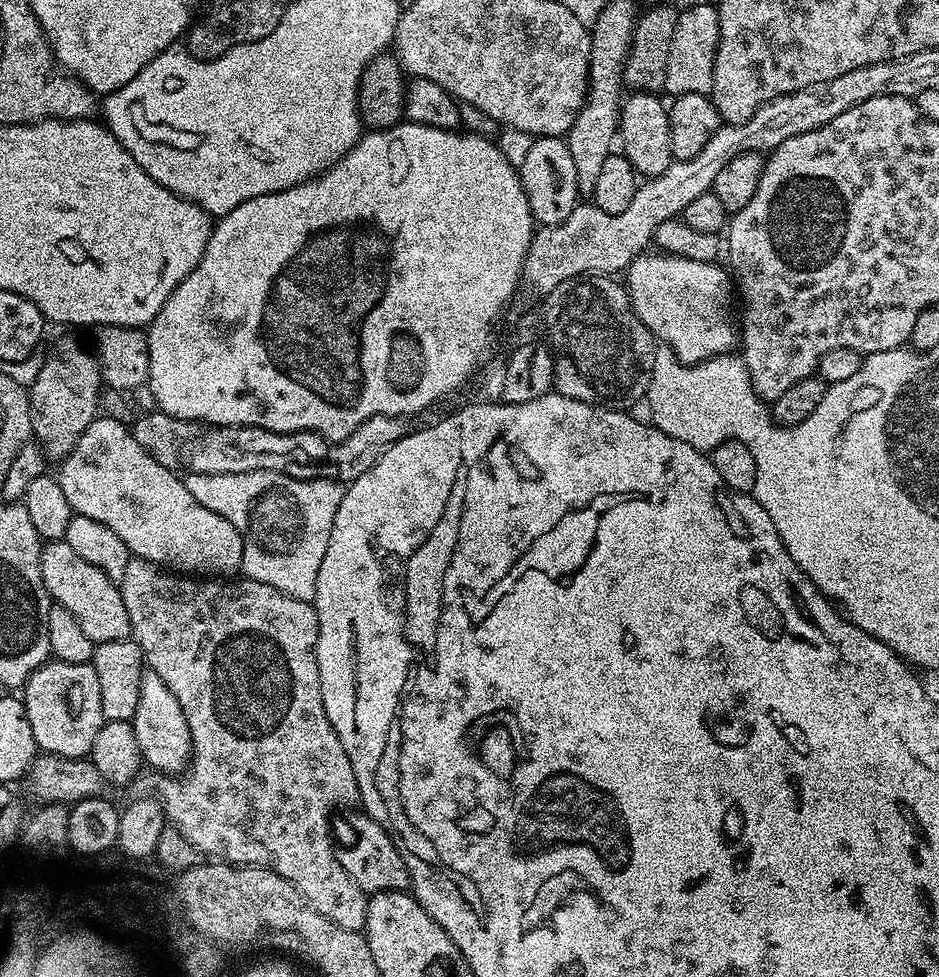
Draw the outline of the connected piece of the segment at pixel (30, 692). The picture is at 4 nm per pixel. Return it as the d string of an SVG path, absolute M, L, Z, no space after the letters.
M52 658L47 662L35 668L30 674L28 681L22 685L22 699L26 706L26 718L30 722L30 730L34 730L34 738L36 739L37 749L41 753L50 756L65 756L66 758L74 758L75 760L87 757L94 746L94 738L98 734L98 730L106 723L102 714L102 694L98 694L98 674L94 674L94 666L91 662L86 664L71 664L70 662L62 662L61 660Z

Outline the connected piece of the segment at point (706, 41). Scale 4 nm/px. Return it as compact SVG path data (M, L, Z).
M692 4L688 9L683 9L678 18L678 26L674 26L674 39L670 41L670 62L666 62L666 82L663 91L669 92L669 97L675 98L682 94L709 95L714 82L714 68L716 62L716 51L720 41L720 23L716 13L717 5Z

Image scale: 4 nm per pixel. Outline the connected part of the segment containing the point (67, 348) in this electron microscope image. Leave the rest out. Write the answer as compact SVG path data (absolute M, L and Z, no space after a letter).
M64 336L61 340L56 340L48 348L49 360L41 363L36 381L27 389L28 405L32 411L32 436L35 443L39 444L49 461L63 461L65 456L69 456L78 442L78 438L90 426L90 422L97 419L98 399L101 397L102 381L100 379L100 367L95 355L88 352L72 336Z

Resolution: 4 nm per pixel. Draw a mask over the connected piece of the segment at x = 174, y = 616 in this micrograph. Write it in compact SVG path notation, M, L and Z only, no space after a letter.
M139 558L129 559L126 574L118 582L122 602L126 602L126 614L132 627L131 639L140 645L145 665L166 682L170 694L178 698L178 706L182 706L182 714L186 714L186 722L190 726L192 739L192 758L187 769L175 778L164 778L160 784L158 799L164 805L164 815L180 831L198 846L198 850L208 858L219 858L229 864L254 864L258 868L269 868L286 878L300 891L326 918L330 918L338 926L351 932L360 932L366 922L368 896L342 870L342 862L338 862L336 849L332 839L330 821L337 811L336 804L348 804L357 799L356 779L350 766L350 758L346 750L342 750L342 742L330 726L330 718L326 718L326 706L322 702L322 686L316 661L316 643L318 642L318 614L315 607L307 600L299 600L293 596L282 594L274 586L266 586L257 580L247 578L193 578L188 574L177 574L165 570L158 564Z

